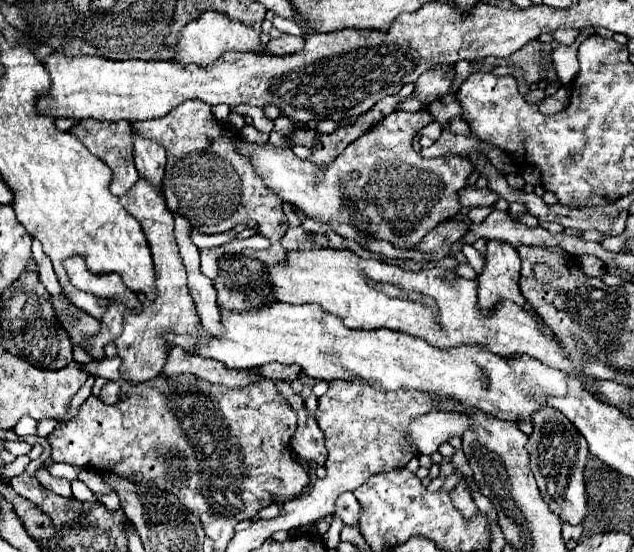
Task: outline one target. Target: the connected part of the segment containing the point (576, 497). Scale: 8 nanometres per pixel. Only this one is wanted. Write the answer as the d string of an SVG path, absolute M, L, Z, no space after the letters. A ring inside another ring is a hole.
M555 408L541 410L533 418L533 434L529 436L527 450L531 454L531 470L535 474L541 498L549 504L553 514L571 526L583 524L587 516L587 498L585 498L585 480L583 470L587 464L587 442L571 426L571 422Z

